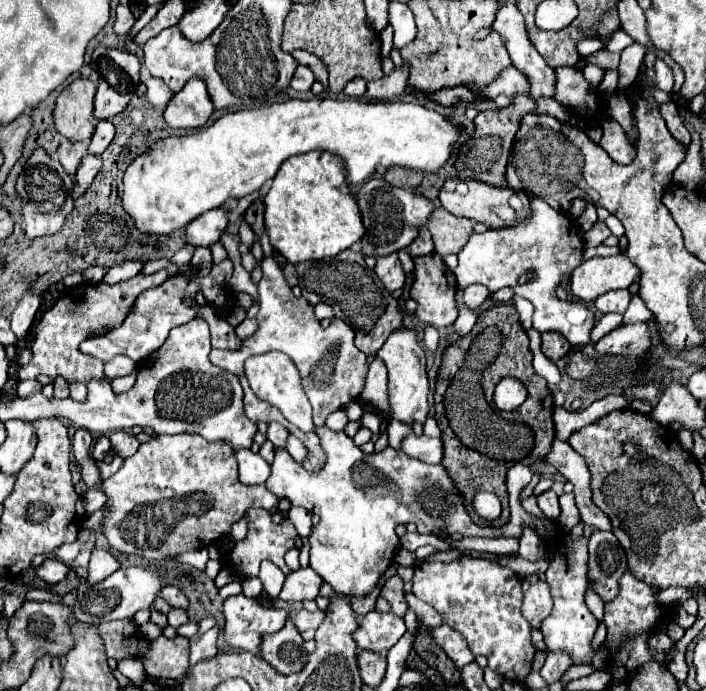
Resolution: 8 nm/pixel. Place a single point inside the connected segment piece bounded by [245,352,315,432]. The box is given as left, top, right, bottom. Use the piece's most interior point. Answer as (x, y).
(272, 376)

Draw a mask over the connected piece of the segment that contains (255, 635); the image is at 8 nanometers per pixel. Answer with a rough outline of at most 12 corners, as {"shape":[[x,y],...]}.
{"shape":[[237,594],[223,602],[225,642],[259,656],[287,610]]}

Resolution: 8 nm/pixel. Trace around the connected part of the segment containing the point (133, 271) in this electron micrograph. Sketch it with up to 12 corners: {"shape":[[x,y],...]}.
{"shape":[[143,262],[117,264],[101,282],[117,284],[137,276]]}

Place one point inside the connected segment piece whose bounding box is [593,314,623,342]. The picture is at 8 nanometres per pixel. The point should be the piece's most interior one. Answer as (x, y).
(609, 321)

